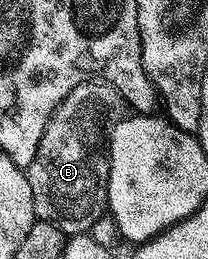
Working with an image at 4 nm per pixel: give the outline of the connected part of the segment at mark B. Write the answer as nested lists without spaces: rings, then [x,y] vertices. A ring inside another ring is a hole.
[[[89,80],[78,84],[66,96],[66,100],[62,100],[62,104],[58,104],[58,108],[50,116],[50,120],[46,124],[46,132],[42,132],[42,140],[38,144],[38,148],[34,152],[34,160],[27,163],[26,173],[28,175],[28,183],[30,184],[30,192],[34,196],[34,212],[37,219],[41,222],[54,222],[59,230],[63,230],[65,235],[71,236],[74,234],[83,234],[91,231],[92,225],[105,217],[108,207],[108,177],[110,176],[109,162],[109,131],[117,121],[123,118],[126,114],[126,103],[123,96],[115,90],[108,82],[103,80]]]

